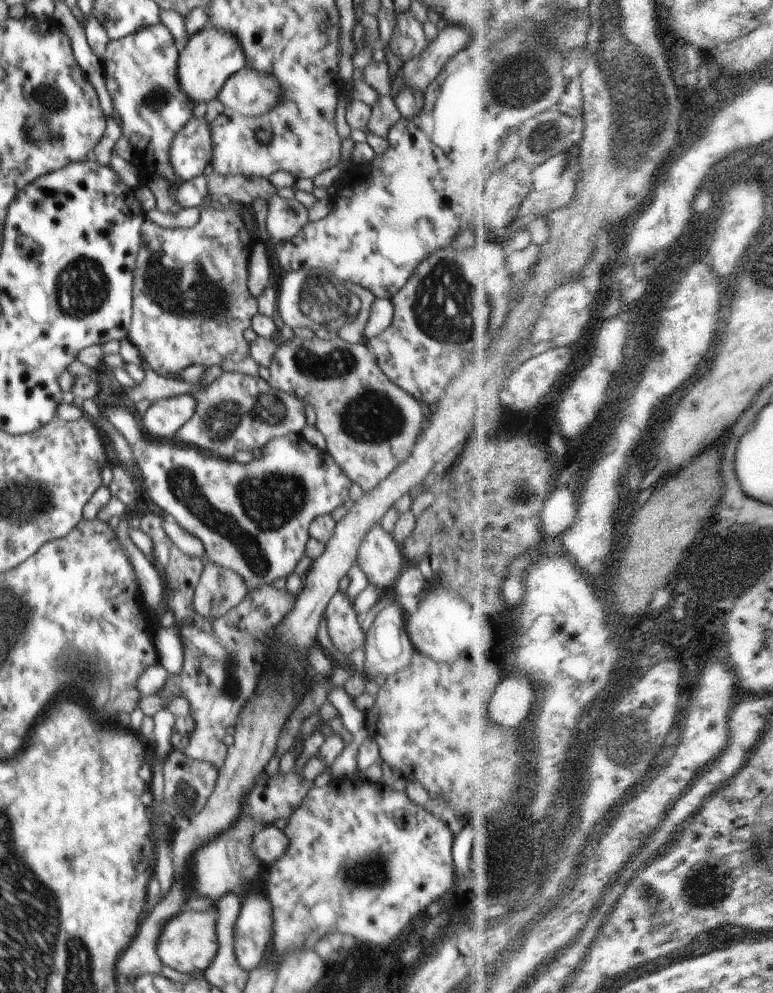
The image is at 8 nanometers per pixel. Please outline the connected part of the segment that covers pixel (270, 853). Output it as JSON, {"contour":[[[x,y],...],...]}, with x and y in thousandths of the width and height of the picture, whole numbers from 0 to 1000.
{"contour":[[[357,832],[338,833],[326,842],[326,858],[342,870],[354,870],[367,862],[373,854],[373,843]]]}

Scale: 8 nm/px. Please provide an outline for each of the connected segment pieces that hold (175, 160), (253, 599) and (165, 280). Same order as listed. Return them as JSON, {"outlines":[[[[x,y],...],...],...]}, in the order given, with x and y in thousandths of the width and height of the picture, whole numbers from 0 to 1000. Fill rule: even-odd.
{"outlines":[[[[246,118],[241,127],[225,137],[220,145],[220,167],[228,173],[230,179],[248,181],[254,177],[261,177],[266,167],[274,165],[274,135],[272,135],[272,123],[266,119]]],[[[191,516],[181,523],[181,532],[197,543],[197,560],[199,566],[195,568],[207,578],[207,584],[217,594],[212,604],[217,608],[217,612],[223,614],[223,618],[228,621],[228,629],[233,632],[237,647],[238,665],[233,679],[228,681],[219,680],[215,689],[207,693],[207,701],[221,701],[241,703],[246,707],[246,719],[254,729],[250,738],[239,746],[239,758],[251,765],[269,766],[272,771],[277,771],[279,775],[285,775],[292,767],[295,761],[295,752],[290,748],[292,733],[304,729],[308,719],[316,710],[323,705],[329,693],[331,693],[331,685],[334,685],[338,676],[344,671],[344,661],[347,652],[347,642],[344,640],[347,634],[360,630],[365,626],[365,622],[378,614],[378,610],[383,608],[384,600],[373,596],[371,593],[357,593],[351,588],[347,590],[334,590],[331,594],[321,594],[313,606],[305,612],[300,612],[290,620],[277,624],[266,624],[261,622],[250,610],[251,597],[259,586],[264,569],[256,561],[248,561],[239,558],[230,550],[217,542],[211,530],[211,519]]],[[[298,206],[292,207],[288,211],[277,209],[266,209],[257,212],[256,226],[250,230],[228,229],[216,230],[208,229],[204,226],[189,221],[184,226],[184,250],[179,252],[179,258],[176,258],[176,270],[173,270],[173,278],[179,282],[173,282],[173,302],[171,305],[171,326],[166,330],[166,342],[171,344],[181,354],[181,359],[185,363],[193,367],[194,371],[203,375],[206,378],[217,380],[221,377],[228,377],[241,373],[241,371],[259,367],[259,369],[276,369],[277,367],[285,368],[288,363],[300,363],[307,366],[314,364],[318,361],[326,361],[323,358],[323,346],[318,344],[316,340],[316,333],[323,330],[326,326],[326,320],[334,316],[334,304],[332,301],[323,296],[321,292],[321,267],[326,249],[330,245],[332,234],[327,236],[327,232],[321,232],[310,220],[310,213],[313,207]]]]}

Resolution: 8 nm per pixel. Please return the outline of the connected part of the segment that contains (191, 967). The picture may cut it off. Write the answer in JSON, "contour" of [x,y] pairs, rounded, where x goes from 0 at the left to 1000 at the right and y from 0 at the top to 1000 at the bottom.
{"contour":[[[278,913],[264,918],[241,915],[238,918],[228,920],[225,924],[220,924],[212,931],[210,941],[204,945],[204,953],[202,953],[202,959],[210,967],[210,971],[237,980],[242,984],[255,981],[264,982],[282,959],[281,924],[282,916]]]}

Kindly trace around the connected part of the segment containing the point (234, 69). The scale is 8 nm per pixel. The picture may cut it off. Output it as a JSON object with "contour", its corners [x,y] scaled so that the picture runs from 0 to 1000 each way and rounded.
{"contour":[[[270,25],[250,34],[232,52],[230,85],[233,85],[233,91],[243,97],[243,101],[254,106],[259,103],[269,104],[276,99],[281,99],[292,81],[318,67],[318,56],[305,36],[295,30],[282,30]]]}

